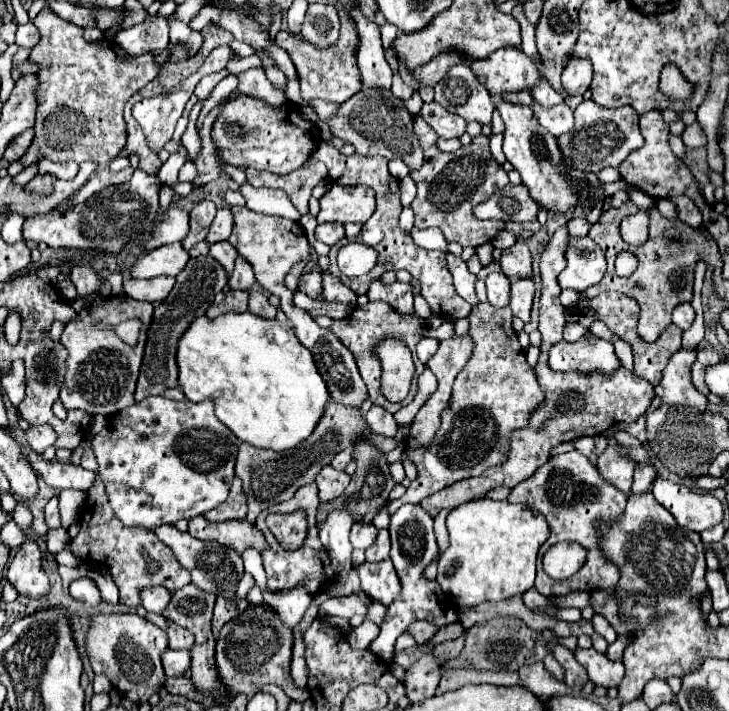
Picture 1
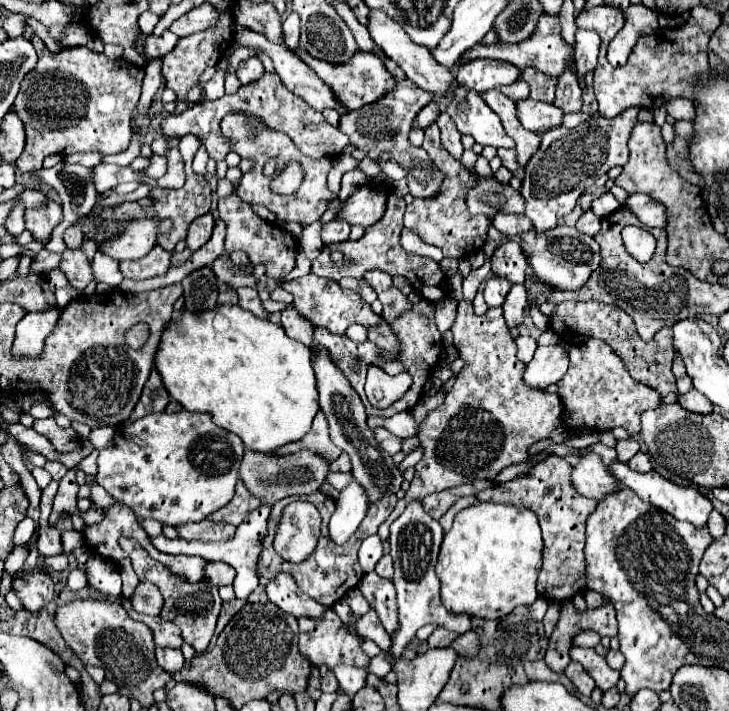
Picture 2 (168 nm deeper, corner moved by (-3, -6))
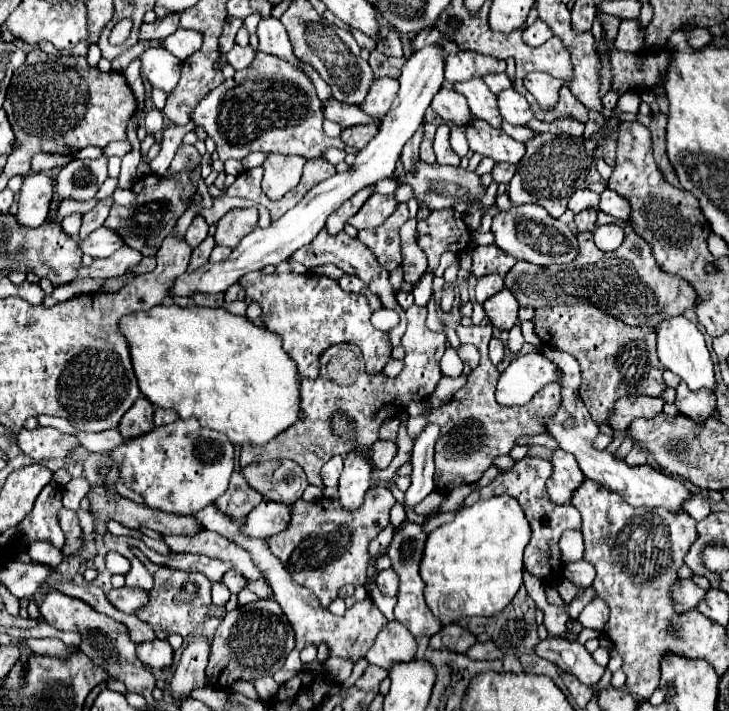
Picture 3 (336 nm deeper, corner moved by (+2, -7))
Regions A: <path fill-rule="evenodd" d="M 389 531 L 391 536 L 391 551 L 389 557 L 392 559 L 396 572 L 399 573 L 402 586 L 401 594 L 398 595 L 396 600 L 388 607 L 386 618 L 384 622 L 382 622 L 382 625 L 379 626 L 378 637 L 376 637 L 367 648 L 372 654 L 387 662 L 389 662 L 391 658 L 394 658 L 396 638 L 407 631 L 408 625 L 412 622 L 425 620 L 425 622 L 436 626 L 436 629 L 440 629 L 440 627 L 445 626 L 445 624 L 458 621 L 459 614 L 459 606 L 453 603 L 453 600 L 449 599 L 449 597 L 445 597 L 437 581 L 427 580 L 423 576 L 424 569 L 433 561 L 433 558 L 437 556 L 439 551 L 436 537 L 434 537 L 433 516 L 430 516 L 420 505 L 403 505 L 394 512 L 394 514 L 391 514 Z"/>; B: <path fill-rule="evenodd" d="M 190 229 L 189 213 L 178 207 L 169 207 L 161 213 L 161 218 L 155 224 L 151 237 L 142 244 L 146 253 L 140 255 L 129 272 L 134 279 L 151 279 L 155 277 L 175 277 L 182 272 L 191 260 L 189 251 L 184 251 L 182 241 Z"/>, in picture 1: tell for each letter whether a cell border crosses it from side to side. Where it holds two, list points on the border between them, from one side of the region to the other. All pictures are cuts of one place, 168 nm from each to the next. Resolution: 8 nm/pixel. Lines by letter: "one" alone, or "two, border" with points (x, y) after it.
A: one
B: two, border (180, 243), (176, 241), (159, 245), (146, 252)

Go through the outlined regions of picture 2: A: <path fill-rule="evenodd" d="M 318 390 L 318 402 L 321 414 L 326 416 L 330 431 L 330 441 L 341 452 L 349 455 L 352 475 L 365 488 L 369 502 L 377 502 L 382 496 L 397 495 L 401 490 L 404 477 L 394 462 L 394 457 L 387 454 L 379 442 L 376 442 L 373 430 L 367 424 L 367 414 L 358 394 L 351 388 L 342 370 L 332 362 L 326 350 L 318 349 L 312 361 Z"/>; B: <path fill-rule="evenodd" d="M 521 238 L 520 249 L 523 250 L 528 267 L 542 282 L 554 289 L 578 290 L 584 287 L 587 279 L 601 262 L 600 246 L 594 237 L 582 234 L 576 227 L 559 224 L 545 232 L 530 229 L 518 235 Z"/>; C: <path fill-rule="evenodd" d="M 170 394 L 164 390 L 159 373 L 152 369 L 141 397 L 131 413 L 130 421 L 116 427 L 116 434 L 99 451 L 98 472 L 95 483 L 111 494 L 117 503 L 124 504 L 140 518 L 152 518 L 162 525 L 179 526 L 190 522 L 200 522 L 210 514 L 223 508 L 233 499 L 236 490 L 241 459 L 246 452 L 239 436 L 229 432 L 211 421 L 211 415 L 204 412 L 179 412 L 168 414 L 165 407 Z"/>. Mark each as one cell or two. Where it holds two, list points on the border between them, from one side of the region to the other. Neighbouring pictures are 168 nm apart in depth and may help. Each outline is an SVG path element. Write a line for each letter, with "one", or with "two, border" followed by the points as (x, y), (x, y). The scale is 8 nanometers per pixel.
A: one
B: one
C: two, border (164, 411), (150, 412), (143, 417), (130, 421)

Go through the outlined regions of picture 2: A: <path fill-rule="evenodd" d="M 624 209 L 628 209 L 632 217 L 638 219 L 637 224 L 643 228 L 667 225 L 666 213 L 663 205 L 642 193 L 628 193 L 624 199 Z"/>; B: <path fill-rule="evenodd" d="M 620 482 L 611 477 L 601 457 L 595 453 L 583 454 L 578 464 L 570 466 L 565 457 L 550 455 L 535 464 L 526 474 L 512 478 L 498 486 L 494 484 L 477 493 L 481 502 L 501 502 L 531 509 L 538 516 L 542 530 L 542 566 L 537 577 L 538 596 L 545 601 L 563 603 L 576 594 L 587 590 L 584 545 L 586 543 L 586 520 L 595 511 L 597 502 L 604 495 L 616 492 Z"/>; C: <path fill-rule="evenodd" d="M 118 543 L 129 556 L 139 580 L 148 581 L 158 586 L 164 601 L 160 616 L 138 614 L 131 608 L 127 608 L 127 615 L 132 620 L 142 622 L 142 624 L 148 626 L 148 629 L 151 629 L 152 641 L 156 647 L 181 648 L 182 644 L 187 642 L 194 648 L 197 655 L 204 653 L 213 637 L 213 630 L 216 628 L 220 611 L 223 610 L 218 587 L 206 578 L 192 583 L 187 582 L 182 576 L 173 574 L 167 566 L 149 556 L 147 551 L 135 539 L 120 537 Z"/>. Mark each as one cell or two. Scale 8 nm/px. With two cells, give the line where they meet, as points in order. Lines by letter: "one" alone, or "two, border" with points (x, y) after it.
A: one
B: two, border (572, 467), (570, 472), (571, 486), (585, 497), (598, 500)
C: two, border (159, 617), (171, 621), (178, 628), (184, 641)

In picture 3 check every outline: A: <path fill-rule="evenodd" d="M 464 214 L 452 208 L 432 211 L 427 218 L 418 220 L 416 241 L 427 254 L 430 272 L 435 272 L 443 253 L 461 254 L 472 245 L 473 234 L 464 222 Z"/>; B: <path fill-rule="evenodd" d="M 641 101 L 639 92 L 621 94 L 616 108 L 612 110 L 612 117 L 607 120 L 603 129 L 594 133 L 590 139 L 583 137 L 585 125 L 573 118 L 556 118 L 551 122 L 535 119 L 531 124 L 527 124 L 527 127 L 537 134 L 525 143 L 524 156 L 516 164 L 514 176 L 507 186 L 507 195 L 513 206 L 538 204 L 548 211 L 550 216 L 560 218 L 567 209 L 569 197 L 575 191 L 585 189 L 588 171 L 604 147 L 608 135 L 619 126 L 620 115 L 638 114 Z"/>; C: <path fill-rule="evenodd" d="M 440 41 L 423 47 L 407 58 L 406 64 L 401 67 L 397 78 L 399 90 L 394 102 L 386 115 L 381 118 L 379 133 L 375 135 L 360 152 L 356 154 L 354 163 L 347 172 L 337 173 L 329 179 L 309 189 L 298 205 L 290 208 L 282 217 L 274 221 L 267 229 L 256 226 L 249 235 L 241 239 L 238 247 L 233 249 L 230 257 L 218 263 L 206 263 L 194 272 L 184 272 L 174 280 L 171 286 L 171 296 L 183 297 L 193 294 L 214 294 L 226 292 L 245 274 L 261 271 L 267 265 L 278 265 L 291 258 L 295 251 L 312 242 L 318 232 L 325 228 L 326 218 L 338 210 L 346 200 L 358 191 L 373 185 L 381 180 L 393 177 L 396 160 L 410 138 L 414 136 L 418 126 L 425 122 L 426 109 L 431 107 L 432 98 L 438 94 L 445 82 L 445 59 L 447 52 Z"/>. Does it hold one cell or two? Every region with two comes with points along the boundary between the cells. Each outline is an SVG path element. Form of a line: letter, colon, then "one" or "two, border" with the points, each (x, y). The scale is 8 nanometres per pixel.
A: one
B: two, border (537, 133), (546, 131), (556, 134), (566, 133), (572, 136), (582, 136)
C: one

